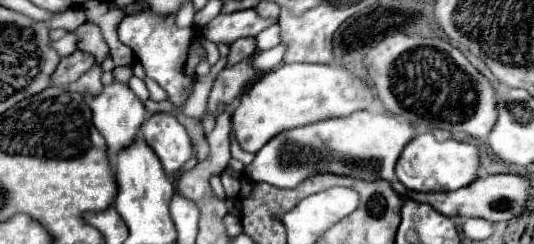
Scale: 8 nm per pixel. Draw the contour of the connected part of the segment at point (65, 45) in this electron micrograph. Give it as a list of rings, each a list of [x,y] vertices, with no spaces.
[[[68,33],[68,35],[62,37],[60,41],[54,41],[52,47],[54,47],[62,57],[66,57],[66,55],[70,55],[70,53],[74,53],[74,51],[78,49],[78,37],[72,35],[72,33]]]

